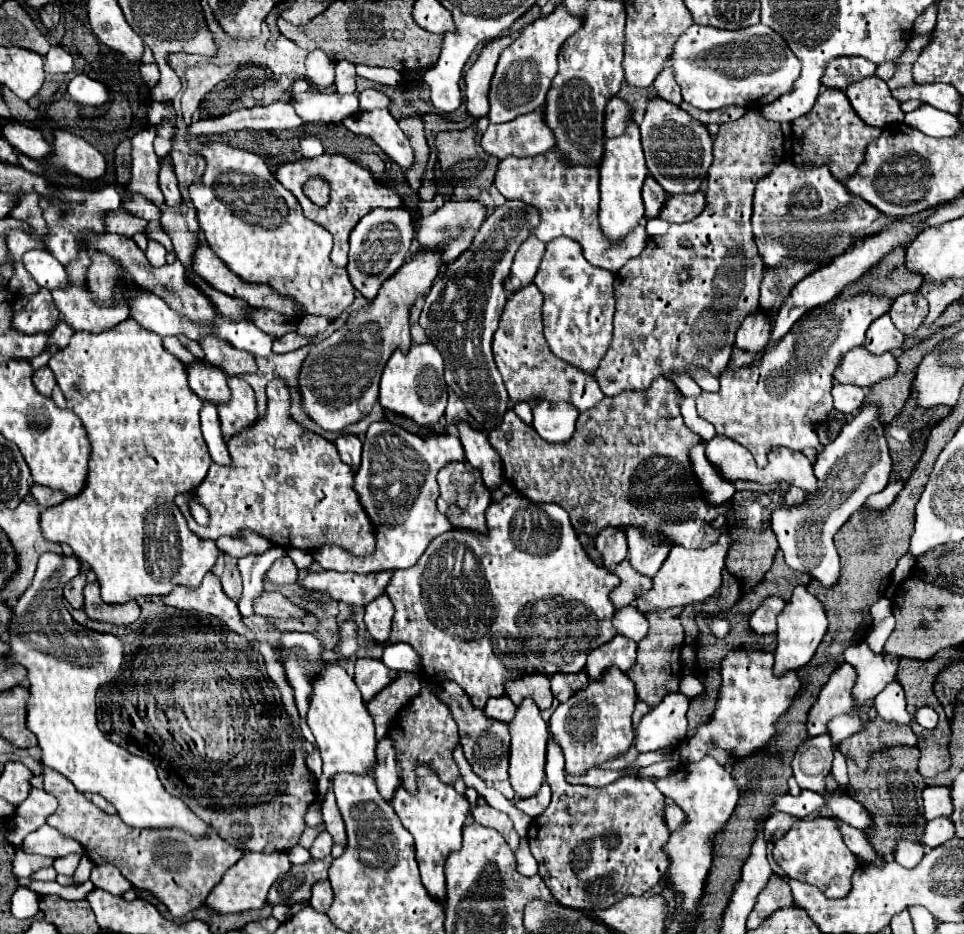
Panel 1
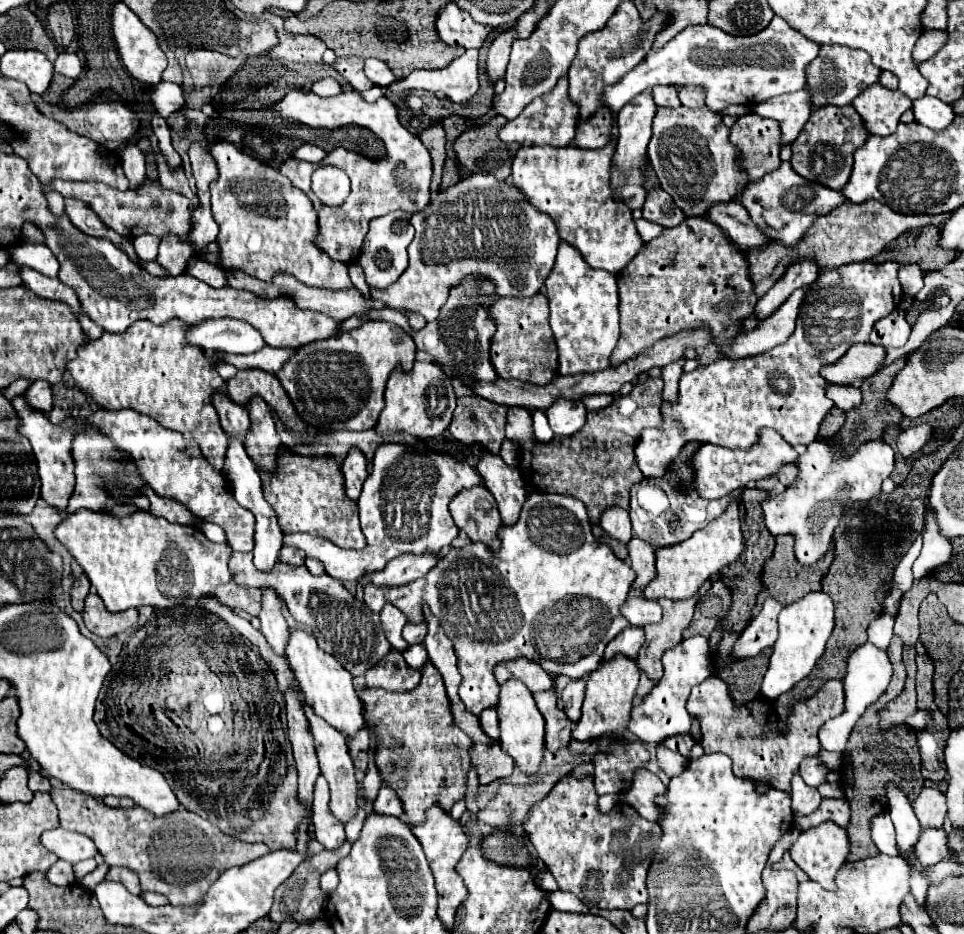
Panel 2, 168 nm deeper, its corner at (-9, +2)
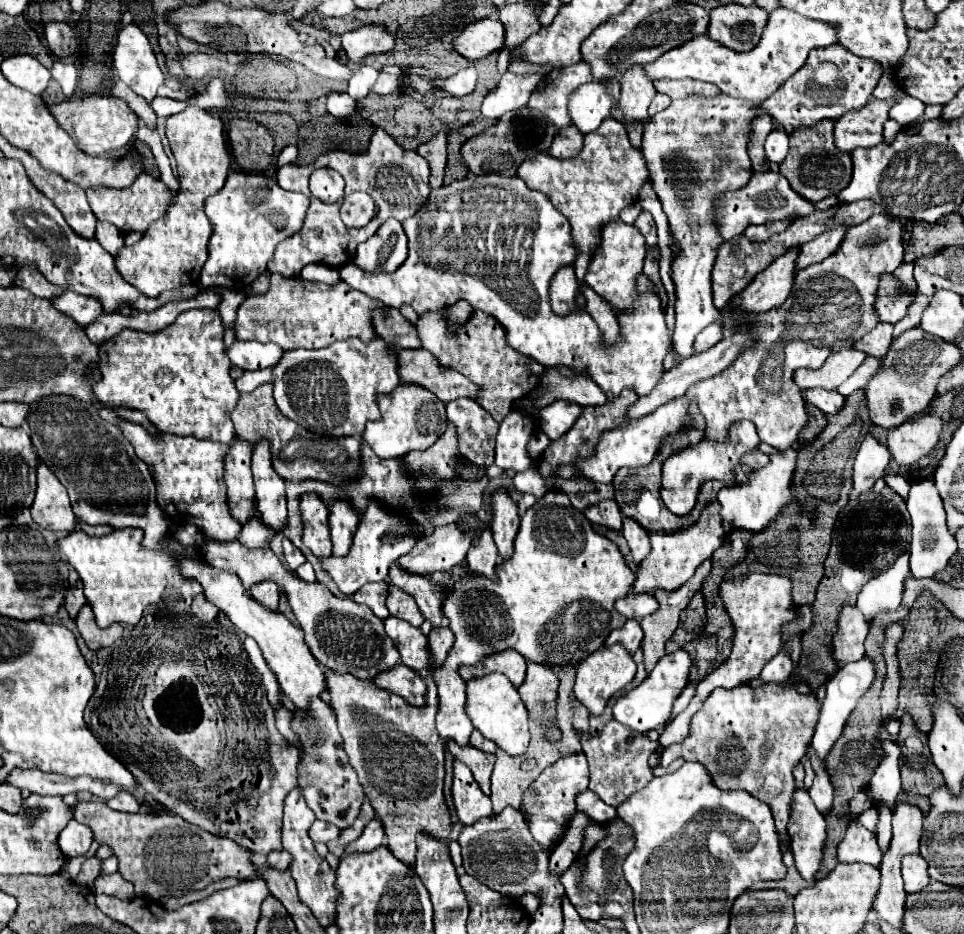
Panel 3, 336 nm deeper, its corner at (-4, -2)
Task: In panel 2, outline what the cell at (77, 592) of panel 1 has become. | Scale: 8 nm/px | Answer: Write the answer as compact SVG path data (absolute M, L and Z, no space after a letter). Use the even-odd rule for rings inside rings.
M80 574L80 576L76 578L72 590L70 590L70 596L72 596L72 608L74 608L74 610L80 610L80 612L82 612L82 608L84 608L84 600L86 600L88 592L90 592L90 580L88 580L84 574Z

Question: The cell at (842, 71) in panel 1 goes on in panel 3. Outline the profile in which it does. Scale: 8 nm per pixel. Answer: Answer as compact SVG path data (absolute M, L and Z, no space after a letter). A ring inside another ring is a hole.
M841 44L815 48L809 52L809 60L801 72L793 74L793 80L789 80L789 84L785 84L777 96L765 100L761 104L761 110L789 130L813 126L823 118L837 120L845 112L861 108L865 100L871 98L871 92L877 86L881 74L881 68L877 68L873 60L861 60L861 56L853 56L853 52L841 48Z

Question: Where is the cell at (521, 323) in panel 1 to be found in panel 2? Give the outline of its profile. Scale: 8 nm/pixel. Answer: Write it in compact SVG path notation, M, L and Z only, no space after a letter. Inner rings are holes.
M536 294L530 300L498 298L490 316L496 320L494 340L490 340L490 362L500 378L522 380L544 386L558 374L558 348L548 324L548 300Z

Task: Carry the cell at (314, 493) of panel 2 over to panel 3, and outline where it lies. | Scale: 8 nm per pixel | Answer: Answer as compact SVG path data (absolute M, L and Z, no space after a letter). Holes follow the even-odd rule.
M303 494L299 498L299 512L301 512L301 526L303 544L315 556L331 556L333 542L329 532L329 510L319 494Z

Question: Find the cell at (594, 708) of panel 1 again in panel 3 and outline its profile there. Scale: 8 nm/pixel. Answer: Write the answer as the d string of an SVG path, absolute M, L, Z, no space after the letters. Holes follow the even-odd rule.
M619 644L609 646L609 648L599 648L597 652L593 652L589 658L585 658L579 664L573 694L589 710L589 714L599 716L599 714L603 714L609 698L613 694L621 692L633 680L635 672L637 672L637 666L635 666L633 658L623 648L619 648Z

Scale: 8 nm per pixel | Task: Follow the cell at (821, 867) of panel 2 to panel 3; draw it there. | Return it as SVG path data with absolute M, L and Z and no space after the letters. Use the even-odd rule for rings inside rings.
M795 790L787 834L791 838L795 870L807 882L815 882L815 876L823 864L827 822L817 812L805 790Z

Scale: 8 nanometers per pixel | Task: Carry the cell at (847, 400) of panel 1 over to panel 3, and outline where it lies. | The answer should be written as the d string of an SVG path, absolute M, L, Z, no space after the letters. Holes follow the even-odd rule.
M811 388L811 390L807 390L805 398L807 398L809 404L817 406L825 414L835 414L845 404L845 398L839 392L835 392L835 390L823 390L823 388Z

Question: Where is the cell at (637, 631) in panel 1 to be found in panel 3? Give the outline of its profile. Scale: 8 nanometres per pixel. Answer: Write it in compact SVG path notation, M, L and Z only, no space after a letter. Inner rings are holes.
M635 594L635 598L621 598L615 604L615 610L619 614L623 614L625 618L635 618L635 620L655 614L657 608L659 608L659 604L653 596L637 596L637 594Z

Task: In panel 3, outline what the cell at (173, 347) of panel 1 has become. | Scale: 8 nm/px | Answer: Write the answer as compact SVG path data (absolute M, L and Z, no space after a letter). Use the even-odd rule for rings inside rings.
M375 336L369 344L345 340L321 350L287 350L277 366L245 372L235 384L239 392L253 392L257 386L271 382L279 410L315 436L359 436L367 420L379 416L375 394L399 386L397 366L397 352L381 336Z

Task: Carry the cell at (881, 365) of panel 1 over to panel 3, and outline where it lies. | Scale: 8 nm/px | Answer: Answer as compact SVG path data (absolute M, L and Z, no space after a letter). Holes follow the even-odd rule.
M843 348L839 354L829 356L829 360L819 370L797 370L795 380L797 384L801 384L803 390L837 390L837 386L843 384L863 364L865 358L865 352L859 352L855 348Z

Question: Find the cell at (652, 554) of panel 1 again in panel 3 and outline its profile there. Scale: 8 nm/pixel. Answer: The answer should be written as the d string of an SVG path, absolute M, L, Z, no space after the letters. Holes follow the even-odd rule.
M689 428L685 430L681 436L675 436L673 440L669 440L669 444L665 444L665 448L661 448L661 452L655 456L653 464L645 466L645 468L621 468L617 472L617 476L613 478L613 484L615 484L615 500L623 512L623 516L635 520L641 528L645 528L647 532L677 532L677 530L683 530L683 528L689 528L693 526L693 522L687 518L687 516L675 516L673 512L669 512L669 508L665 508L661 496L659 496L659 488L661 488L661 466L663 462L687 448L687 446L693 446L699 442L701 436L697 436L697 430L695 428Z

